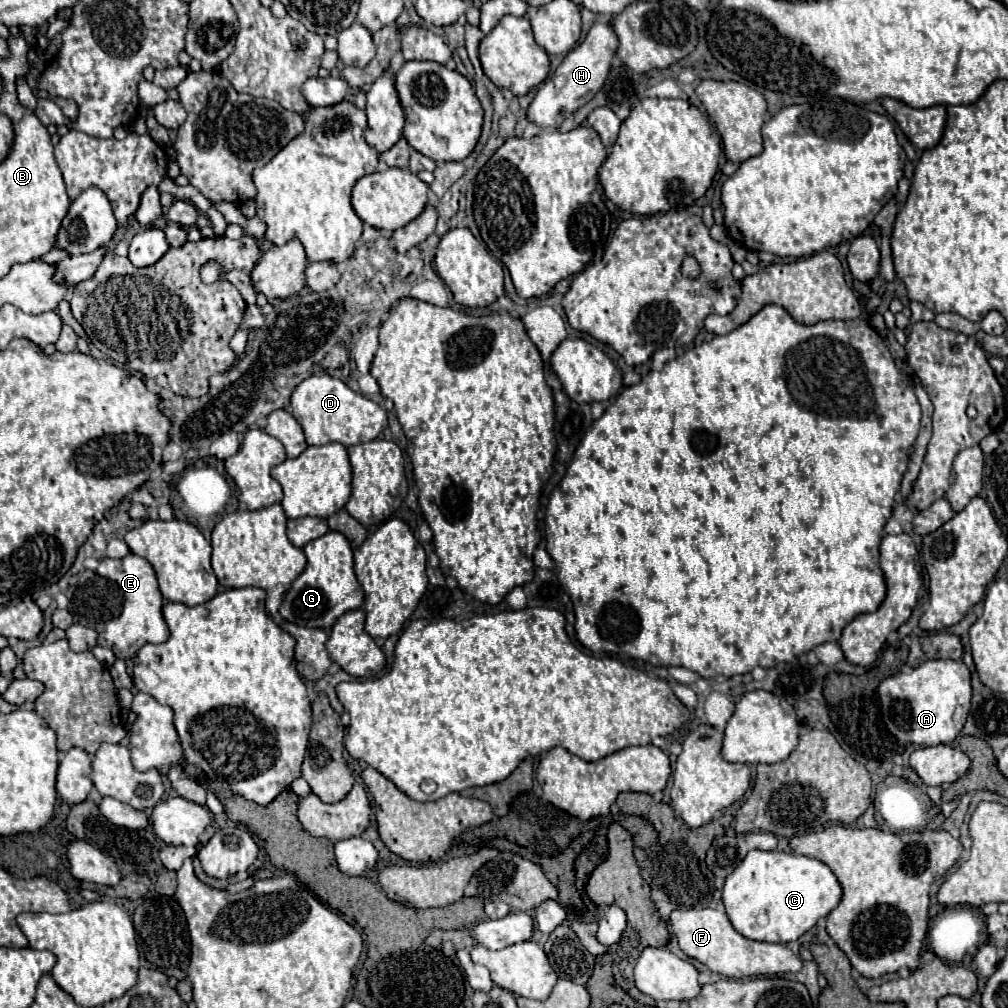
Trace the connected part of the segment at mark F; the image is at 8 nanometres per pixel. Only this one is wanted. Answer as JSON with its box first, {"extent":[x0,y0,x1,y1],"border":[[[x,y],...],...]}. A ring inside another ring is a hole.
{"extent":[670,908,802,978],"border":[[[702,908],[702,910],[674,910],[670,914],[670,926],[678,938],[682,952],[698,962],[706,964],[712,972],[718,972],[726,978],[748,978],[748,976],[768,976],[768,974],[784,974],[784,972],[800,972],[802,960],[796,956],[786,944],[768,944],[748,940],[738,934],[726,912]]]}

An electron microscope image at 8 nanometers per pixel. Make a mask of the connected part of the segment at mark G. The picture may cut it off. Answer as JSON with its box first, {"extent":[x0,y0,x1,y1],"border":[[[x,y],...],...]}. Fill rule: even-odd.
{"extent":[280,530,364,628],"border":[[[330,530],[322,538],[308,542],[304,546],[304,554],[308,558],[308,564],[286,592],[280,606],[280,616],[298,626],[332,628],[342,614],[364,604],[364,590],[354,574],[354,552],[344,534]]]}

